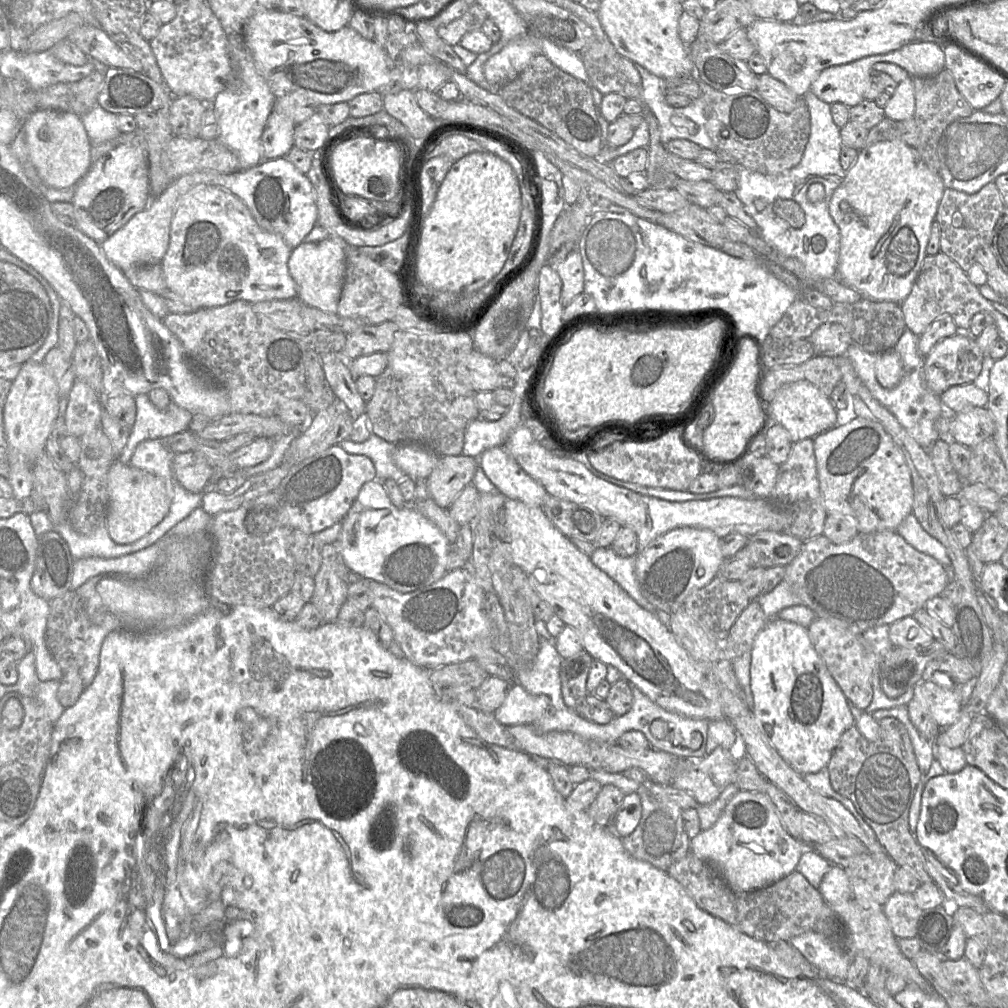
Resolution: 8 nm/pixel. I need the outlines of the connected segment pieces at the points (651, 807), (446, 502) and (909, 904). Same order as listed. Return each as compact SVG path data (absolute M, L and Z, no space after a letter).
M590 770L590 778L598 781L601 786L613 785L625 794L637 791L640 796L642 805L640 822L630 835L621 840L624 848L633 858L648 862L652 866L667 872L672 864L690 852L691 839L684 829L682 820L684 810L676 803L657 799L646 787L640 786L640 783L624 774Z
M441 456L427 479L428 492L441 508L449 509L461 491L472 483L478 457Z
M894 891L885 902L883 912L897 939L917 936L918 922L923 911L913 894Z

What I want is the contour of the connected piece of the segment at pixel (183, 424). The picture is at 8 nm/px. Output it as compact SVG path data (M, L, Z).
M146 394L134 397L136 419L130 431L128 441L118 455L118 460L130 464L136 446L147 439L162 439L186 431L192 413L173 403L165 410L155 407Z

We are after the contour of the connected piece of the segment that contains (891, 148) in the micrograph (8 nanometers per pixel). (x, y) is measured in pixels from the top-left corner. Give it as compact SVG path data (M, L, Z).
M880 141L867 148L859 150L856 163L851 169L846 171L844 180L834 191L829 202L829 214L838 226L840 233L840 250L837 263L837 278L839 281L857 292L861 298L877 302L895 302L901 304L910 294L921 271L923 261L927 256L926 248L931 235L932 225L945 188L946 187L940 176L929 169L919 155L917 149L902 141Z

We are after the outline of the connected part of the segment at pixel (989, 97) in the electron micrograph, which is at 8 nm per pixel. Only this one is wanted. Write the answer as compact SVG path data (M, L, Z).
M954 45L942 48L945 69L951 73L957 89L974 110L984 109L1000 96L1007 82L1005 79Z

